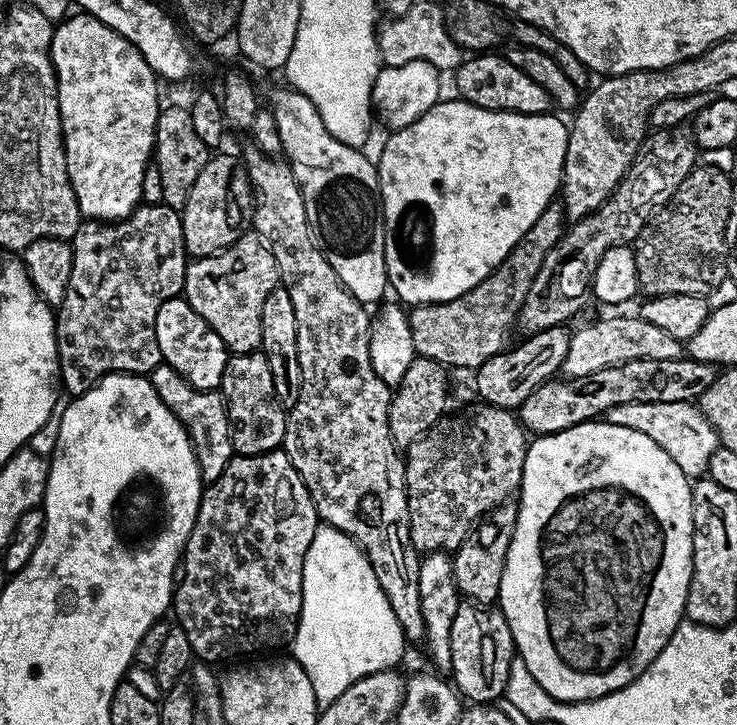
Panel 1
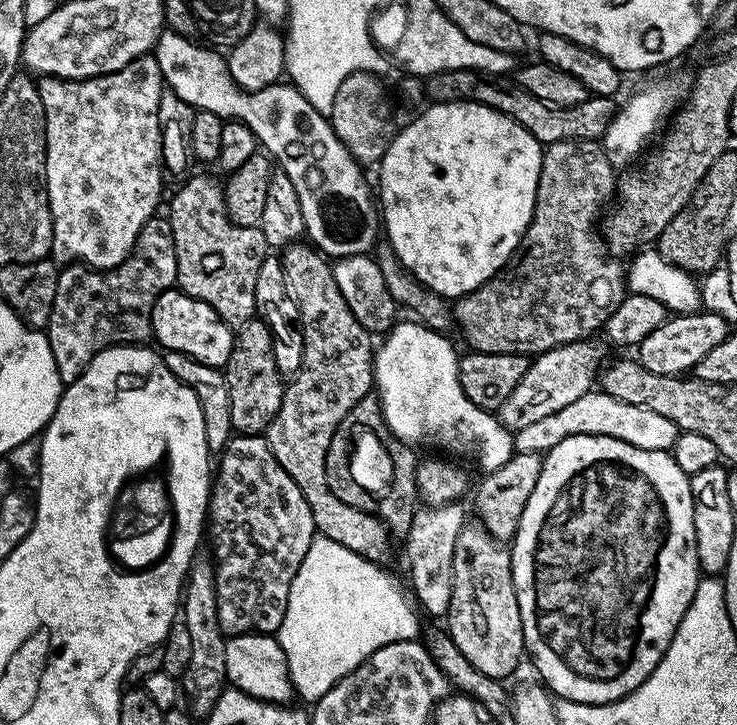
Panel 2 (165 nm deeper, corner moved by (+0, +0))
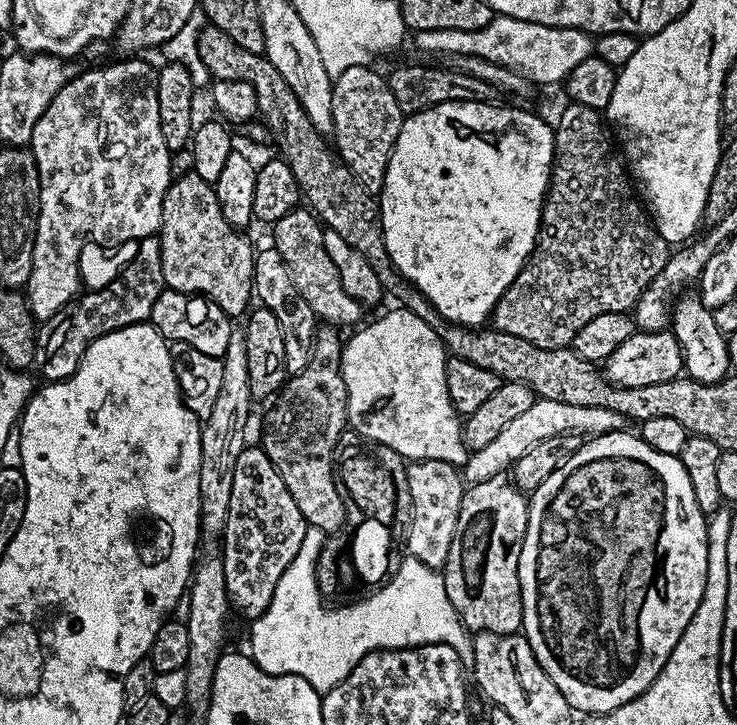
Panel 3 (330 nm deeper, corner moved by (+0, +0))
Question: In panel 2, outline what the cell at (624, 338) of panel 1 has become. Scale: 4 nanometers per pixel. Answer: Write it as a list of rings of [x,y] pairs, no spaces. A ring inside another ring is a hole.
[[[585,338],[552,348],[549,352],[539,353],[529,363],[526,374],[522,374],[522,382],[518,382],[510,396],[500,403],[498,409],[500,423],[514,434],[522,430],[522,426],[531,426],[533,422],[570,406],[570,402],[578,402],[582,394],[593,391],[598,373],[605,363],[605,345],[601,344],[596,338]]]

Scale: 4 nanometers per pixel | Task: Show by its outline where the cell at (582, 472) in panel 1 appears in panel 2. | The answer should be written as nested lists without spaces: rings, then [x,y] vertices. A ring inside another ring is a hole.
[[[571,436],[550,449],[543,462],[542,474],[538,474],[538,486],[534,486],[534,494],[530,494],[526,510],[522,510],[522,522],[510,544],[512,581],[518,598],[518,610],[522,614],[526,652],[536,663],[541,676],[539,679],[549,693],[579,704],[611,704],[632,693],[652,673],[654,666],[658,666],[702,579],[694,534],[692,481],[668,452],[642,450],[609,436]]]

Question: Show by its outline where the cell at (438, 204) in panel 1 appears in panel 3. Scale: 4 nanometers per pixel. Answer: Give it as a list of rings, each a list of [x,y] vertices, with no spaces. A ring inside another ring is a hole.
[[[484,98],[451,100],[433,108],[423,108],[421,112],[405,115],[404,125],[398,134],[398,142],[394,146],[392,156],[388,160],[382,185],[388,242],[392,248],[392,257],[397,264],[452,318],[476,318],[472,316],[488,312],[492,300],[508,285],[508,279],[516,273],[520,259],[530,250],[536,233],[536,223],[540,221],[540,203],[544,197],[544,186],[548,183],[548,159],[552,156],[552,137],[549,129],[544,129],[540,123],[539,119],[522,116],[519,112],[513,112],[511,108],[505,108]]]

